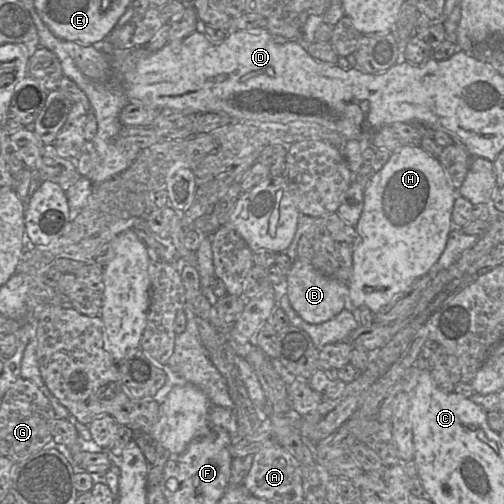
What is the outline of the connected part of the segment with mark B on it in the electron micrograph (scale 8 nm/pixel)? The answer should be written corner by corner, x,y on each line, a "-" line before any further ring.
296,258
286,275
287,296
293,309
307,323
320,324
331,320
345,308
349,297
346,283
329,278
315,269
306,259

